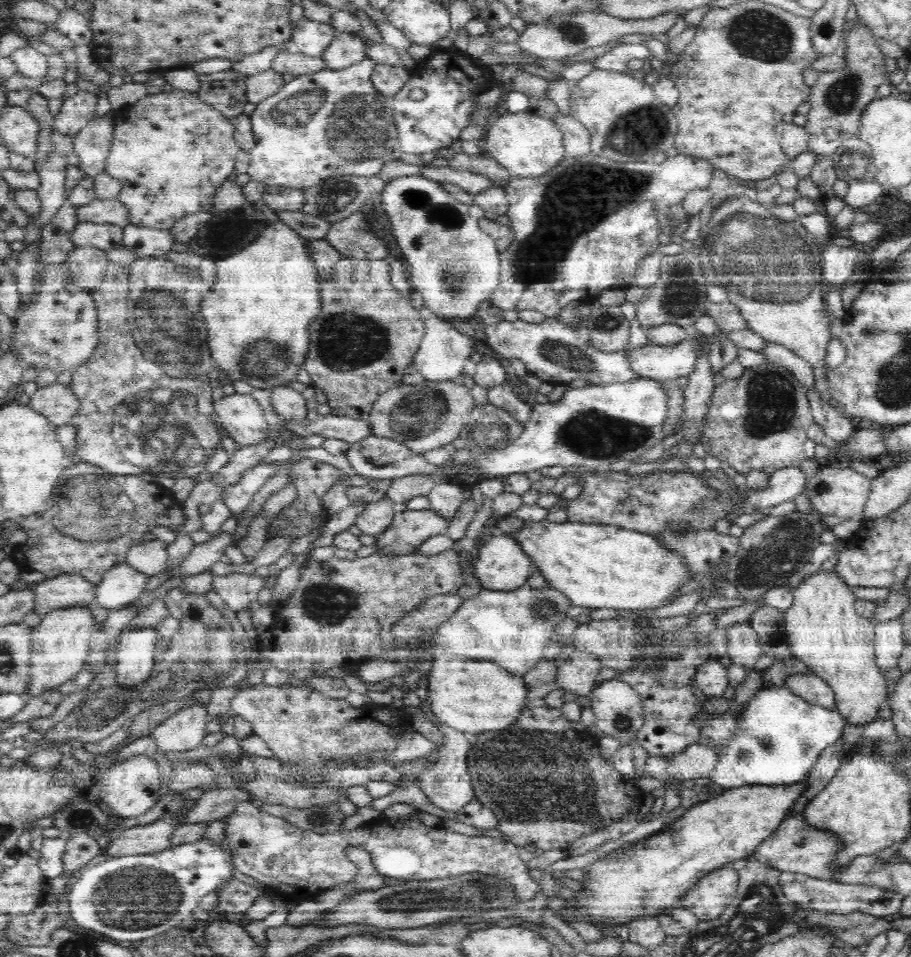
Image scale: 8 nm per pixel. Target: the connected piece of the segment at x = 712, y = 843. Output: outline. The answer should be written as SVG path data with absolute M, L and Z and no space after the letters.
M806 780L800 784L794 784L792 786L759 785L758 787L729 788L725 789L723 793L720 793L713 799L698 802L698 806L694 804L690 810L686 810L686 814L684 814L678 822L674 822L672 826L666 826L660 834L656 834L656 836L652 836L652 838L644 840L644 842L642 842L642 846L640 846L640 842L638 842L638 844L632 848L632 852L630 852L628 856L624 856L624 858L620 858L620 860L600 860L600 862L594 862L594 864L592 864L592 868L590 868L590 872L588 872L590 880L586 882L586 892L584 892L584 894L580 894L580 898L582 898L584 902L582 902L576 910L582 910L582 912L590 914L590 918L592 918L592 920L596 920L596 922L600 922L600 924L608 924L608 922L632 924L630 920L634 920L635 922L636 919L650 917L650 914L667 914L667 912L662 912L662 910L670 910L670 908L678 902L678 898L680 898L680 902L682 902L682 898L688 894L688 891L694 888L696 884L698 884L699 881L706 875L710 875L714 871L719 871L720 867L728 866L728 864L738 862L739 860L748 859L752 852L754 852L760 844L769 839L780 827L780 824L789 816L788 813L793 810L796 800L804 794L804 790L806 790Z

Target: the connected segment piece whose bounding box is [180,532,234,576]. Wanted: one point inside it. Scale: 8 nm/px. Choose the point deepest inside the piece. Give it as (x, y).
(201, 557)

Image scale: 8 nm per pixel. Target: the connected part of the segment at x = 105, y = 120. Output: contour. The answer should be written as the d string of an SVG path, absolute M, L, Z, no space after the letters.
M113 112L95 117L73 138L73 153L85 178L95 177L105 170L115 129Z

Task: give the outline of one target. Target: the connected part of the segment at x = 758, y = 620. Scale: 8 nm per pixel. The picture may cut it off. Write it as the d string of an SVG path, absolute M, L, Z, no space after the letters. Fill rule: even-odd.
M763 605L752 614L749 624L756 631L758 640L772 647L784 642L785 612L778 608Z

